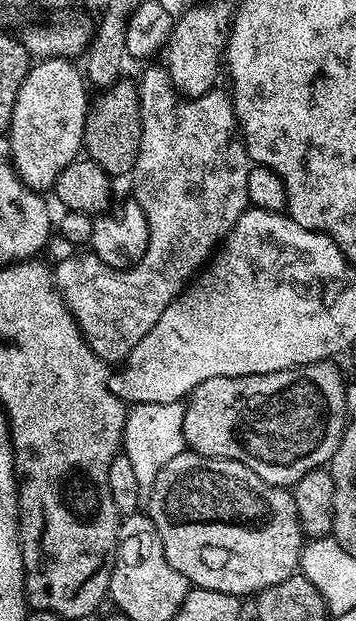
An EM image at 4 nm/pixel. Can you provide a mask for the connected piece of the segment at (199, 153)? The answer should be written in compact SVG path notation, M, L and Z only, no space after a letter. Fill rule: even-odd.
M163 65L146 67L144 75L138 78L138 89L140 92L140 115L142 116L142 140L138 148L136 167L132 169L130 181L132 181L133 188L136 189L134 201L140 205L142 212L146 212L148 231L150 232L150 240L148 241L146 252L140 262L137 262L135 266L129 266L126 270L115 270L106 264L102 264L102 260L98 260L98 256L91 252L74 252L69 258L55 263L54 266L56 287L60 289L60 294L64 297L66 305L68 305L68 310L76 317L76 323L80 326L80 330L84 333L84 338L90 344L92 351L109 364L115 364L115 362L123 363L127 359L128 353L134 348L134 344L138 344L138 340L142 340L142 336L152 333L152 329L158 324L162 312L166 312L169 304L177 296L184 293L186 287L195 279L201 267L211 259L214 251L223 243L224 238L234 228L238 216L242 216L244 211L249 209L250 206L246 180L250 180L253 163L250 161L248 150L244 146L244 140L236 120L236 110L232 106L231 97L225 91L223 94L220 88L213 88L207 94L197 98L187 97L177 90L176 85L172 83L167 69Z

